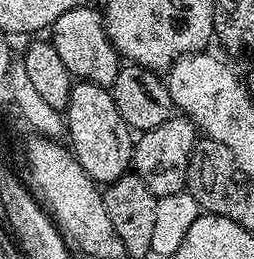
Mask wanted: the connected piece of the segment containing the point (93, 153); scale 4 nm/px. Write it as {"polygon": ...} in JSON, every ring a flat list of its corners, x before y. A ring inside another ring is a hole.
{"polygon":[[82,80,72,85,65,111,65,134,68,139,71,137,71,153,96,184,116,182,132,169,135,152,133,131,125,124,125,120,121,120,121,112,117,112,117,104,113,104,108,87]]}

